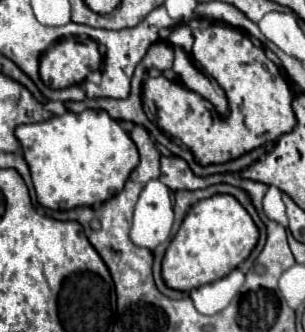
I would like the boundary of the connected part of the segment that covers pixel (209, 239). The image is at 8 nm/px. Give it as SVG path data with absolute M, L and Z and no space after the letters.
M213 195L193 205L163 257L163 279L171 289L191 291L229 275L257 245L259 229L233 195Z

